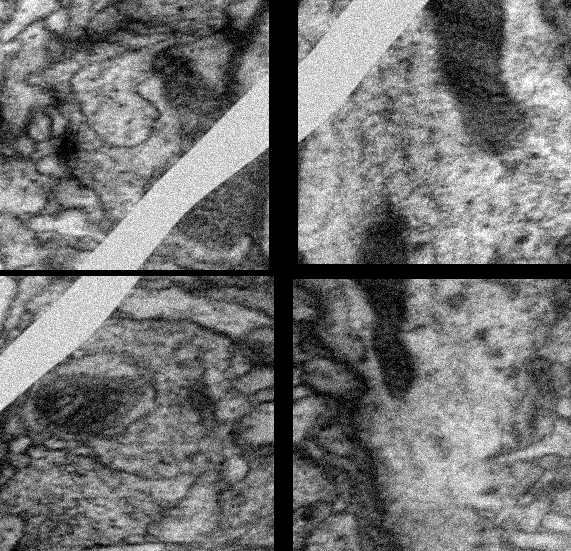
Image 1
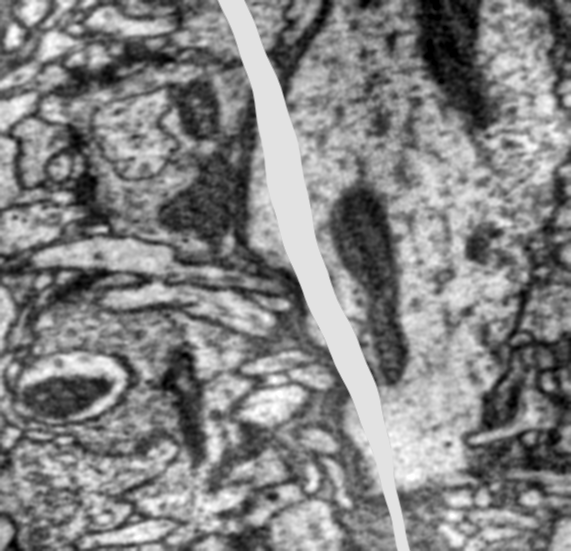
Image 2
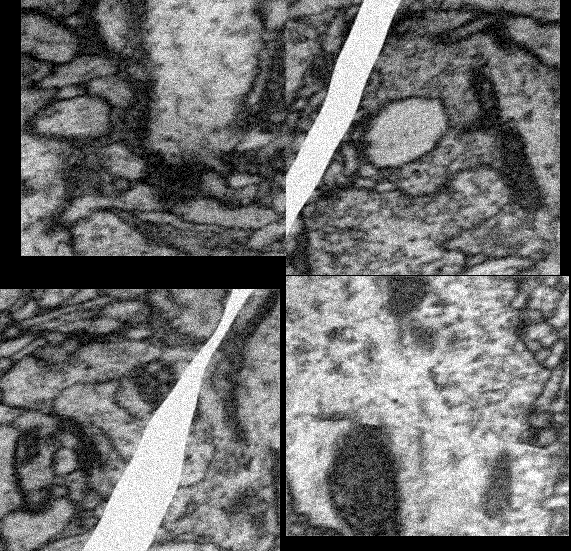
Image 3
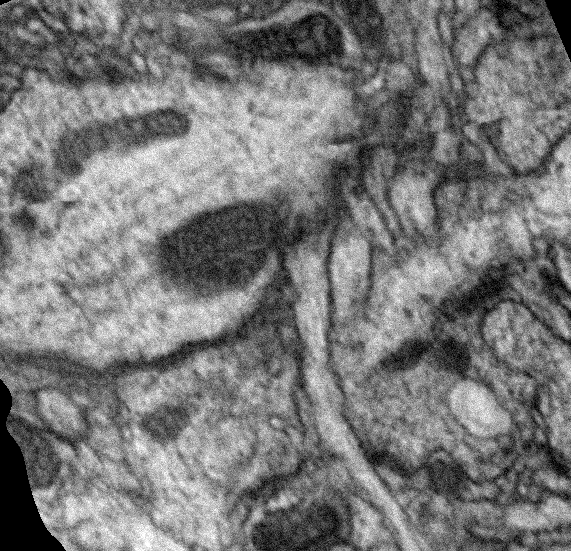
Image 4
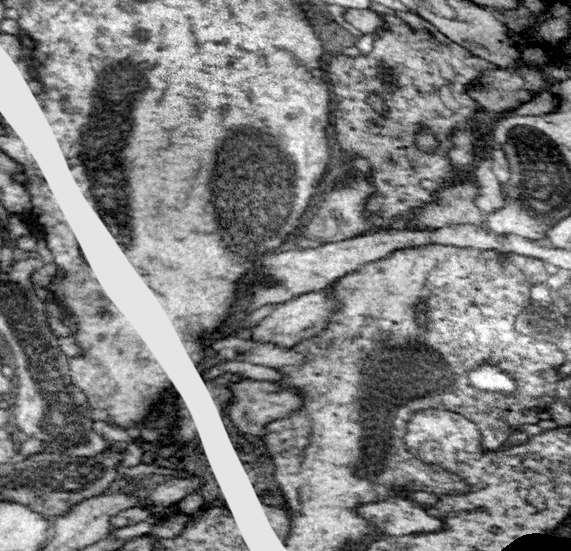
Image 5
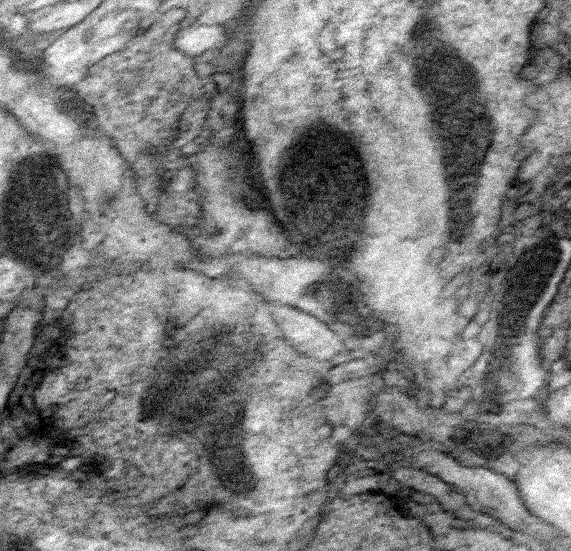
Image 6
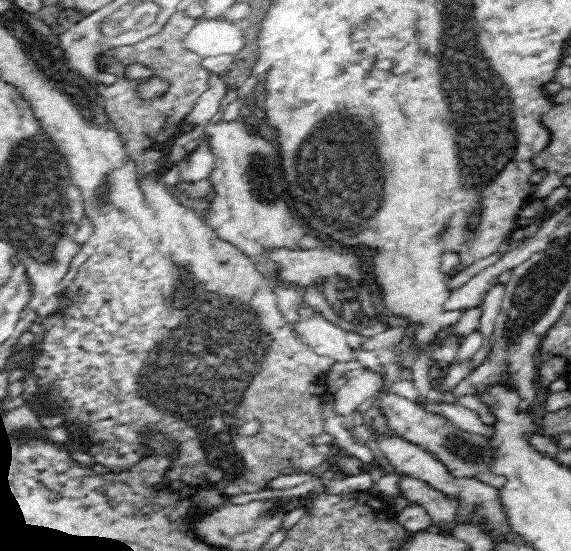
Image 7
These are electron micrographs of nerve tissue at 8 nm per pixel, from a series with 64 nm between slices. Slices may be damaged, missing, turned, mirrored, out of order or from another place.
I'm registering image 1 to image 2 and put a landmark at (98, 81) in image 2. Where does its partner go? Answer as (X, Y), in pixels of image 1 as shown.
(75, 44)

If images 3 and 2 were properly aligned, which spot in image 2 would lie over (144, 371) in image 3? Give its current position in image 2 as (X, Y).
(180, 89)

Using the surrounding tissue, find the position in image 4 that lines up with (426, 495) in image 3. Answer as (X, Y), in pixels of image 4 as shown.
(220, 179)

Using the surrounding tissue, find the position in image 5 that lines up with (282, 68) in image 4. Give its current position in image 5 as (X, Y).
(75, 381)

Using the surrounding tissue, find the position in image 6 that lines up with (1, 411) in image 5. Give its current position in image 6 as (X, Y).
(558, 370)

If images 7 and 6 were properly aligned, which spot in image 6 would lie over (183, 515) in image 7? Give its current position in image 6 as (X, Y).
(198, 533)

